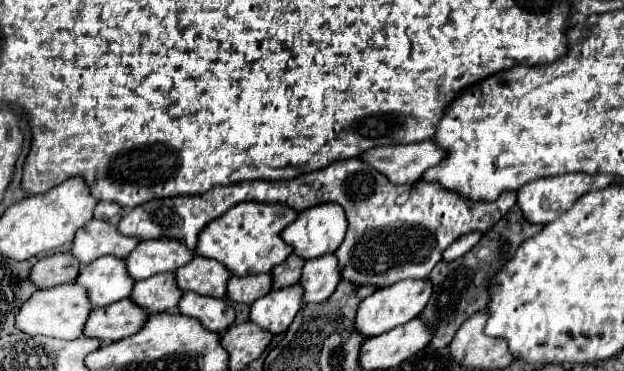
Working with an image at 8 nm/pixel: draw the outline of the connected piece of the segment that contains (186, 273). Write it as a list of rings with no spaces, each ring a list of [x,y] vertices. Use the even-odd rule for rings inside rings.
[[[195,256],[189,264],[177,270],[177,284],[181,290],[191,290],[213,298],[225,298],[229,278],[231,272],[221,262],[201,256]]]

